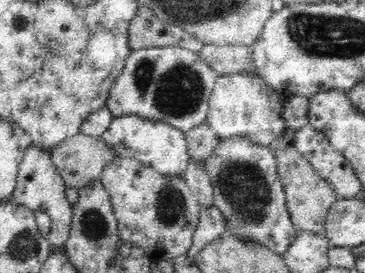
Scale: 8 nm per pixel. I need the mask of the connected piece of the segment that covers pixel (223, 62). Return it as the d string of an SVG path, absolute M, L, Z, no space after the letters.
M203 43L200 53L203 54L204 60L216 69L220 77L230 73L252 74L252 70L249 69L251 45Z

